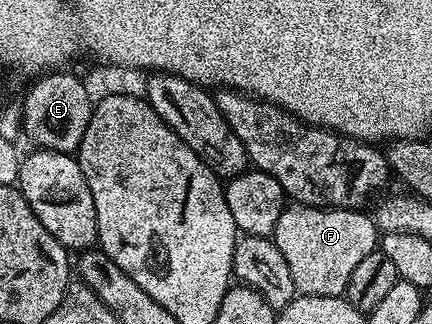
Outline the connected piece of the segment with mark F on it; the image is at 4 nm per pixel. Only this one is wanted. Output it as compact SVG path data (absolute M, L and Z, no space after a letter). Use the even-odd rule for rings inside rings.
M291 202L280 213L280 221L274 226L273 240L280 257L288 264L288 273L292 273L294 290L298 295L315 295L316 297L342 297L352 277L356 265L364 261L379 246L380 232L365 210L353 207L309 207L303 203Z

